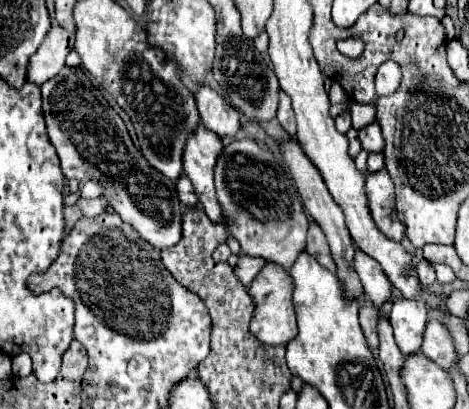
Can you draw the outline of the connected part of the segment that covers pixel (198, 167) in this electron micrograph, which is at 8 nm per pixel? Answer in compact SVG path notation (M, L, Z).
M201 124L189 134L183 152L183 174L193 182L199 204L213 222L225 222L221 206L215 198L213 184L213 166L223 148L223 142L217 134L209 132Z

